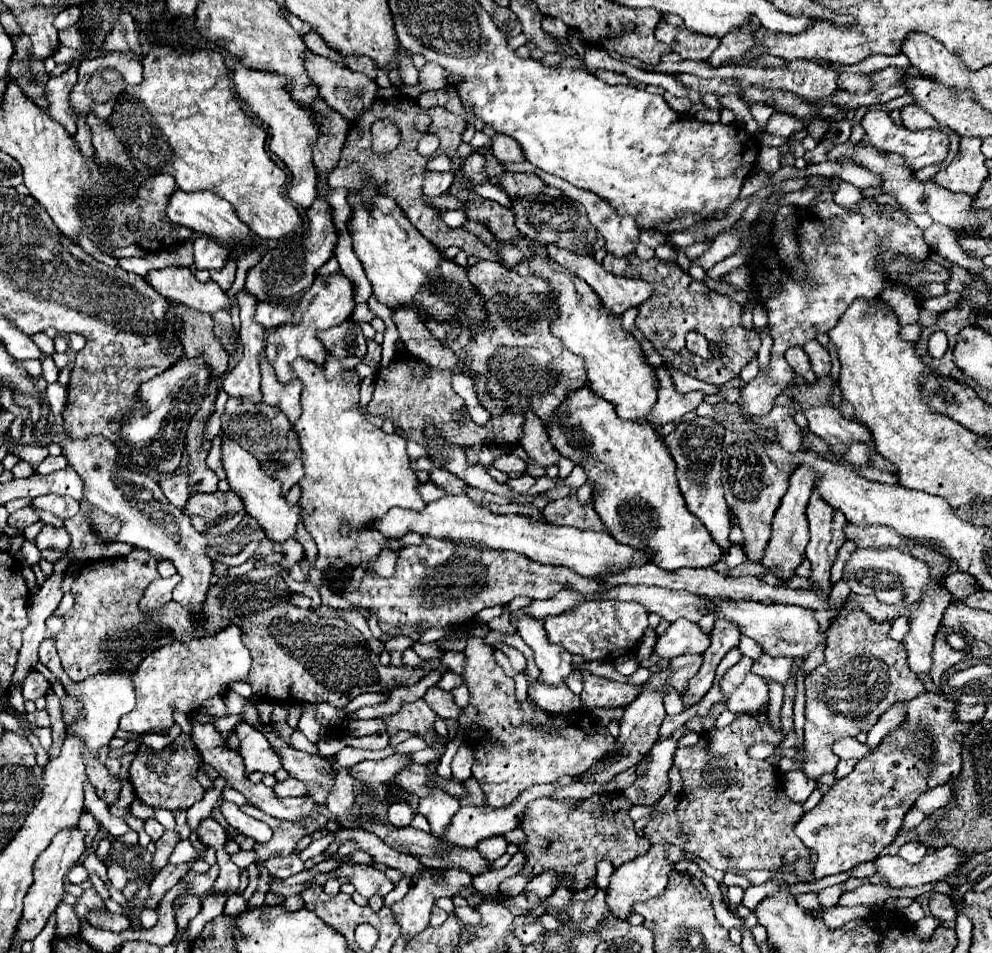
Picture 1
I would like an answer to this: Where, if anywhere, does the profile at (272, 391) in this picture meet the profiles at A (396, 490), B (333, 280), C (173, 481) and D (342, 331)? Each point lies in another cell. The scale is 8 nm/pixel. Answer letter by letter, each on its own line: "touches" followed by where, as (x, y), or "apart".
A: touches (299, 400)
B: touches (274, 370)
C: apart
D: apart

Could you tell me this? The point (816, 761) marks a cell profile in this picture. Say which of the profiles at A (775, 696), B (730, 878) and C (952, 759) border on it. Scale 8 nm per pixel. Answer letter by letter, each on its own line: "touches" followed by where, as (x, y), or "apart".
A: apart
B: apart
C: touches (915, 696)

